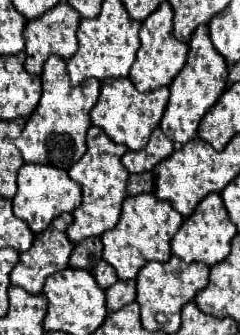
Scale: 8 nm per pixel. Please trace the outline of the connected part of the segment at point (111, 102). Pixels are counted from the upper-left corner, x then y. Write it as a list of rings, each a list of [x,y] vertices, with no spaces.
[[[110,78],[102,82],[98,102],[90,110],[90,122],[102,128],[114,142],[126,144],[130,150],[140,150],[148,144],[148,138],[154,128],[158,128],[166,102],[168,102],[168,88],[146,92],[146,110],[142,112],[144,94],[140,94],[128,78]]]

